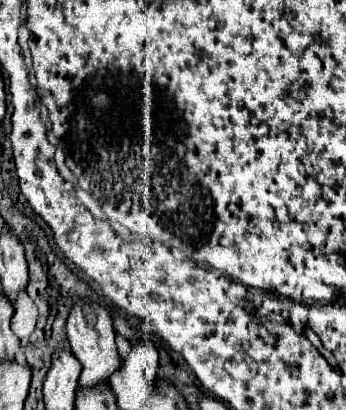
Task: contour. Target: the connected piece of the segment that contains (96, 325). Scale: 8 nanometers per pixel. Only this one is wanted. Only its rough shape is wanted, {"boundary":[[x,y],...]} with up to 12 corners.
{"boundary":[[88,299],[72,303],[66,333],[82,363],[80,387],[120,367],[112,317]]}

